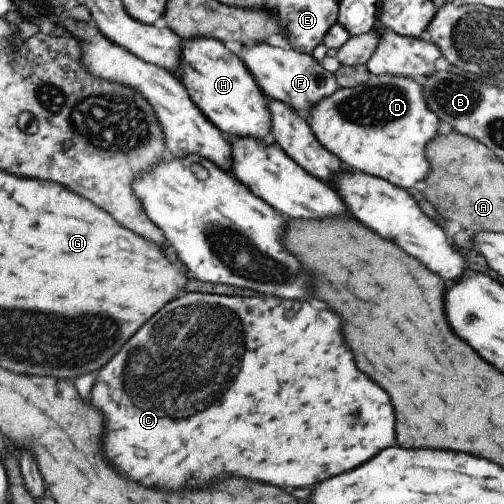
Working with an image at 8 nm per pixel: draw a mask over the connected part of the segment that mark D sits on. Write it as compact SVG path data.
M371 75L371 77L367 80L366 83L361 85L356 85L352 88L344 88L338 87L334 94L327 96L326 98L319 100L305 115L309 127L312 129L314 136L318 139L318 142L322 144L324 148L328 152L334 153L334 156L337 156L342 164L349 170L354 171L362 171L366 174L383 178L392 184L395 184L397 187L400 188L410 188L413 187L416 182L420 182L420 180L424 180L426 175L429 175L431 166L428 164L428 160L426 160L426 156L424 156L424 144L434 136L434 134L438 134L437 126L438 118L426 108L426 101L423 99L423 88L421 87L421 81L411 79L410 77L406 76L398 76L398 75Z

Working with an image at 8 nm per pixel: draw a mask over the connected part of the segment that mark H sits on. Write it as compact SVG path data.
M196 37L181 44L181 59L176 74L186 87L190 100L225 135L251 137L272 143L271 118L267 96L263 94L234 47L218 39Z

